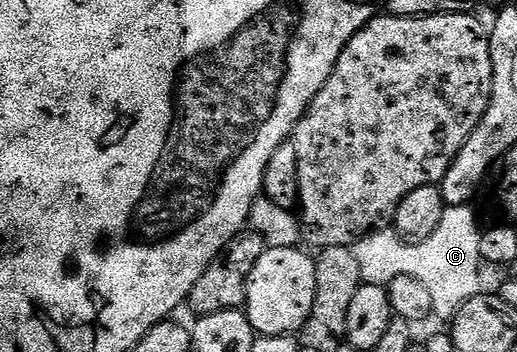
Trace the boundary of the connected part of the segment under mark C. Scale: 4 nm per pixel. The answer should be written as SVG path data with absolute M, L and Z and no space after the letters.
M456 204L445 207L442 222L438 222L438 230L426 238L426 242L407 244L391 227L381 228L363 236L351 245L354 258L358 258L360 279L365 284L385 287L394 278L418 278L426 291L430 293L432 311L444 322L451 321L458 309L470 302L470 298L481 295L480 268L480 233L482 224L476 221L475 207Z

